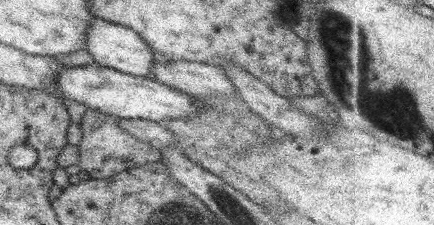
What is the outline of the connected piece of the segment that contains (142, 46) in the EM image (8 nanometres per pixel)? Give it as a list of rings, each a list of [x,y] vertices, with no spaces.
[[[97,17],[90,20],[90,28],[85,30],[83,48],[91,56],[94,63],[130,74],[130,76],[147,76],[150,67],[155,62],[150,52],[151,48],[136,32],[126,28],[126,26],[113,24]]]

